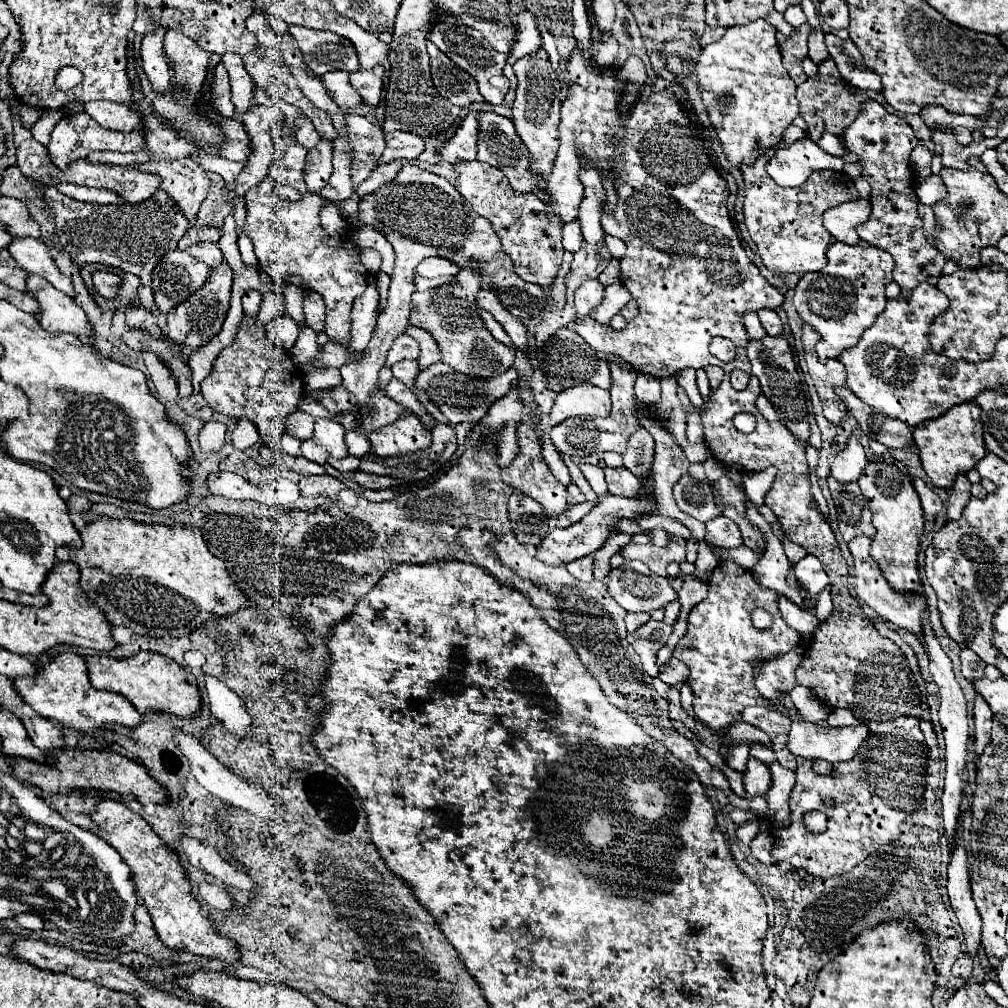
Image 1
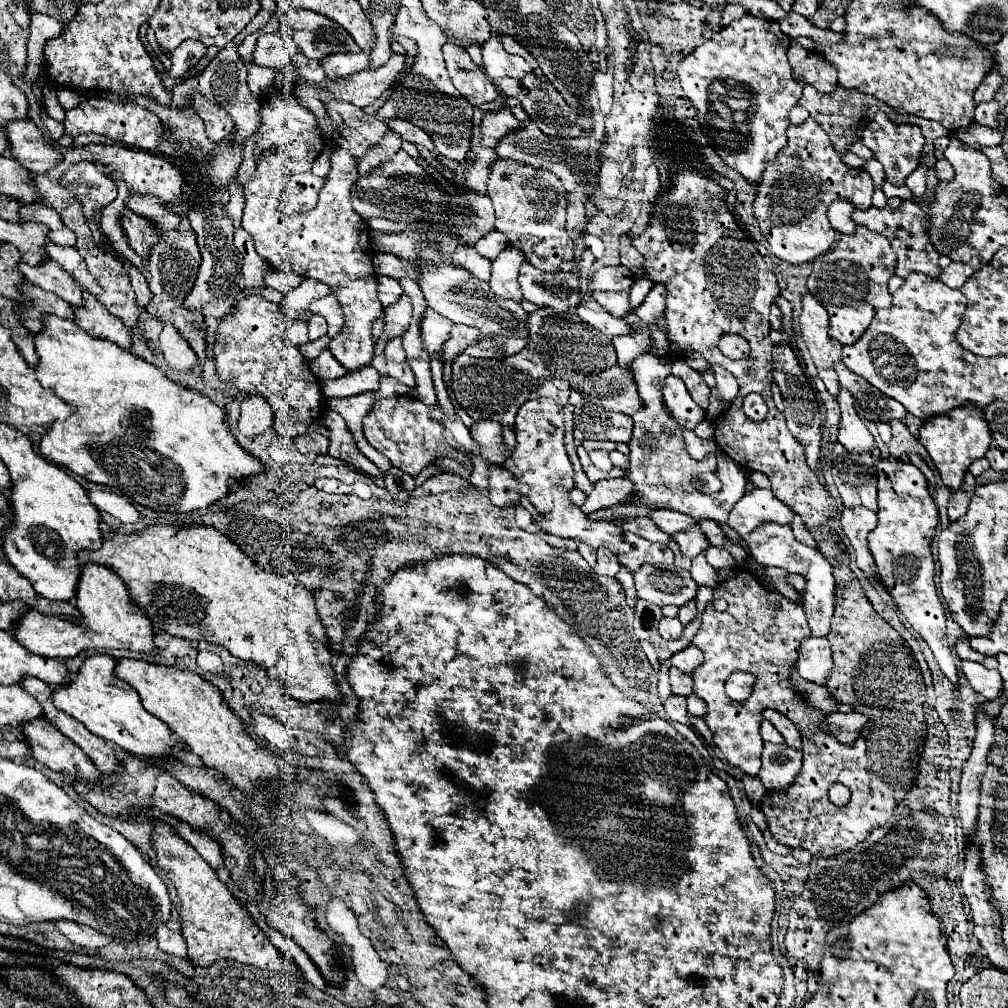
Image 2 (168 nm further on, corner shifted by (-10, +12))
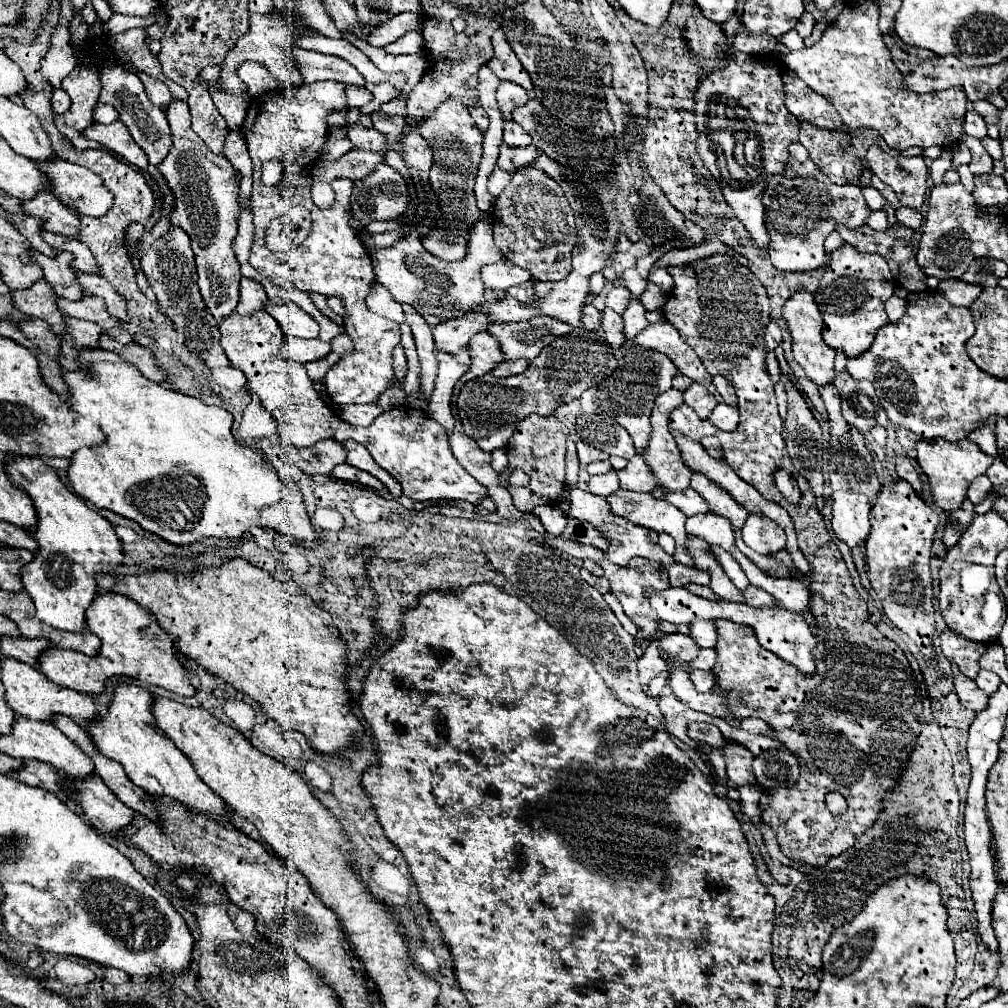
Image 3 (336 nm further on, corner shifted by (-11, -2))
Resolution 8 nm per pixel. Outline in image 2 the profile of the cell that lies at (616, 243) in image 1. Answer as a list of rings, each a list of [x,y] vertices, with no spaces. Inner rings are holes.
[[[621,236],[621,264],[627,266],[633,274],[643,274],[643,256],[631,244],[629,236]]]

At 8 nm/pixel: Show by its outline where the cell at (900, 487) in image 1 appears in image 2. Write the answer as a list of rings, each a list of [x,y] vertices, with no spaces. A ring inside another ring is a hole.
[[[879,460],[879,492],[877,492],[877,528],[869,534],[869,550],[875,558],[877,576],[883,580],[889,596],[899,612],[907,618],[915,632],[929,644],[941,672],[947,678],[957,678],[955,660],[945,636],[945,610],[937,598],[931,556],[931,540],[939,524],[937,506],[927,490],[927,480],[919,468],[901,460]]]

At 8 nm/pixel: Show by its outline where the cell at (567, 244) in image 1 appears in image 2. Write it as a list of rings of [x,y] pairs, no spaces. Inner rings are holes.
[[[585,234],[585,236],[583,236],[583,243],[596,258],[601,258],[601,256],[604,255],[604,243],[599,237],[591,236],[591,234]]]

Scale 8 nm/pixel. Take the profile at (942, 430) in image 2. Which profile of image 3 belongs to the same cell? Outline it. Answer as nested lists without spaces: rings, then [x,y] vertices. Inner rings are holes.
[[[932,438],[932,440],[920,440],[916,444],[916,460],[922,468],[922,472],[928,476],[932,486],[932,496],[936,506],[940,506],[946,512],[958,510],[966,498],[966,490],[970,482],[982,474],[986,474],[988,466],[994,462],[992,456],[984,454],[974,442],[968,442],[966,438],[960,442],[948,442],[944,438]]]

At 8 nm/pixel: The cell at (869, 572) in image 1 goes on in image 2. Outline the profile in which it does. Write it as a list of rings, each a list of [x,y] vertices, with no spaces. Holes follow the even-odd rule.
[[[843,508],[841,512],[841,528],[843,534],[849,538],[855,556],[857,556],[857,566],[867,574],[875,576],[875,562],[867,546],[867,534],[875,528],[877,524],[877,514],[867,508]]]

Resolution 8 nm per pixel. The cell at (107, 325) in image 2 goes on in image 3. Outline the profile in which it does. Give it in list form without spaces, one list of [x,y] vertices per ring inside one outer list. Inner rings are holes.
[[[102,334],[100,336],[100,342],[98,342],[100,348],[104,350],[112,350],[116,352],[122,360],[126,360],[128,364],[136,366],[146,378],[150,378],[152,382],[162,382],[166,380],[166,372],[160,370],[156,366],[156,360],[152,358],[152,352],[136,342],[130,342],[130,344],[120,344],[116,340],[112,340],[108,334]]]

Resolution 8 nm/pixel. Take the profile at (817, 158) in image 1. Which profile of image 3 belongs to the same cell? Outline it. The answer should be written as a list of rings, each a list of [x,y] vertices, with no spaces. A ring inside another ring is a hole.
[[[864,186],[862,192],[864,192],[866,204],[870,206],[870,210],[880,210],[880,208],[884,208],[884,198],[882,198],[882,194],[880,194],[874,186]]]

